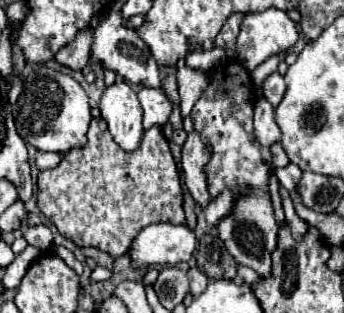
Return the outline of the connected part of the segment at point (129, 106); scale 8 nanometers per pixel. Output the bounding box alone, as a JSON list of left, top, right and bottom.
[100,78,142,152]

